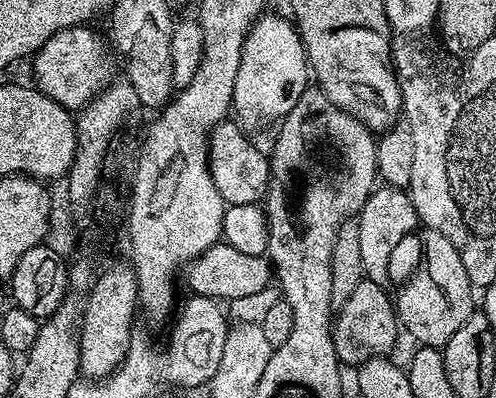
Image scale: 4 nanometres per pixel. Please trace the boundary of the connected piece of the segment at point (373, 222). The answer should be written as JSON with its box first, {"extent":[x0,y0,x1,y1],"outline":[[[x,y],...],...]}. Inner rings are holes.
{"extent":[355,186,419,286],"outline":[[[388,186],[374,187],[355,219],[359,226],[359,251],[363,258],[364,279],[382,286],[388,285],[389,267],[393,264],[393,255],[396,254],[397,247],[419,228],[417,211],[408,191]]]}

